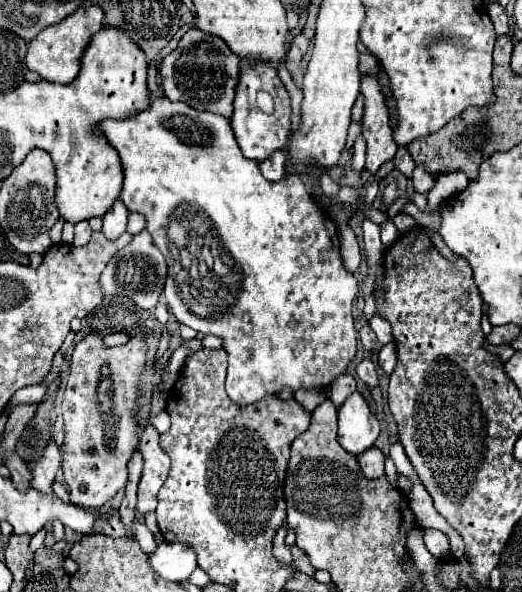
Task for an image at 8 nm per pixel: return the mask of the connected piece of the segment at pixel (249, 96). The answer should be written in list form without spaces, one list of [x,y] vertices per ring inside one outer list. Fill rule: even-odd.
[[[242,59],[240,61],[240,77],[236,85],[236,99],[234,99],[234,113],[230,117],[236,141],[244,153],[244,157],[262,161],[268,159],[278,149],[286,149],[290,135],[292,135],[292,107],[290,107],[290,95],[284,87],[284,83],[278,77],[276,67],[262,59]],[[258,91],[268,91],[274,97],[274,113],[266,115],[264,111],[258,109],[256,105],[256,93]]]

